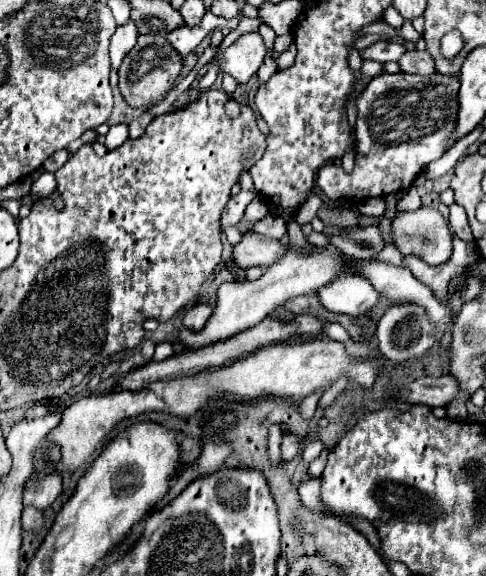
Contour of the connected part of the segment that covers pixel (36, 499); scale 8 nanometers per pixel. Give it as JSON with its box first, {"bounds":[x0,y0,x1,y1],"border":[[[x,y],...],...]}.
{"bounds":[24,474,62,510],"border":[[[56,474],[42,480],[32,478],[24,490],[24,504],[38,510],[46,510],[62,494],[62,478]]]}

